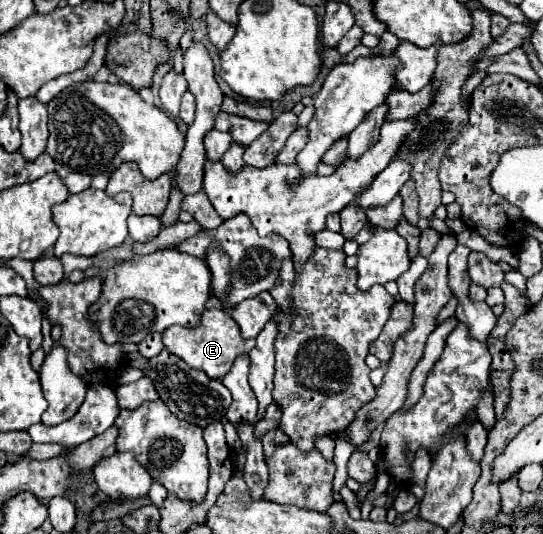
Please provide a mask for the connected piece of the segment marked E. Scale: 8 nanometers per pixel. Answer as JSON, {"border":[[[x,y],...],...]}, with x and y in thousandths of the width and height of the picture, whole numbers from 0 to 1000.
{"border":[[[379,579],[368,594],[368,609],[361,609],[361,612],[320,609],[320,612],[306,616],[298,624],[298,642],[317,665],[331,669],[350,687],[383,699],[383,706],[390,706],[390,710],[401,710],[413,699],[420,699],[431,672],[468,650],[468,635],[446,635],[435,601],[427,601],[427,594],[420,586],[413,586],[409,579]]]}

